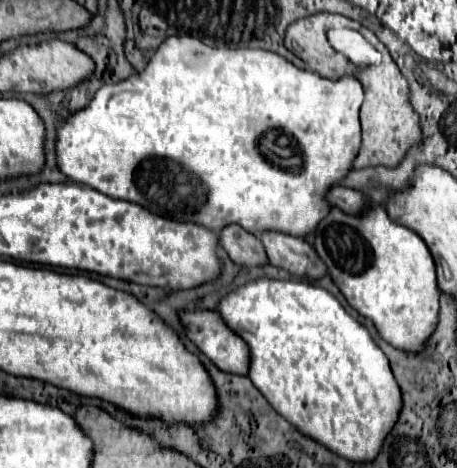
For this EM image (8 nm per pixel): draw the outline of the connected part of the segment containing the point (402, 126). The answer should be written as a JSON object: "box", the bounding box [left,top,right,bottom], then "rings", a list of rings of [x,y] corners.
{"box":[353,49,421,171],"rings":[[[383,49],[383,63],[367,67],[367,101],[365,111],[361,111],[361,129],[363,129],[363,143],[359,149],[357,159],[353,161],[353,171],[363,167],[397,167],[403,159],[409,145],[421,139],[421,129],[417,123],[417,115],[409,105],[407,99],[407,81],[397,69],[395,61],[391,59],[389,51]]]}

